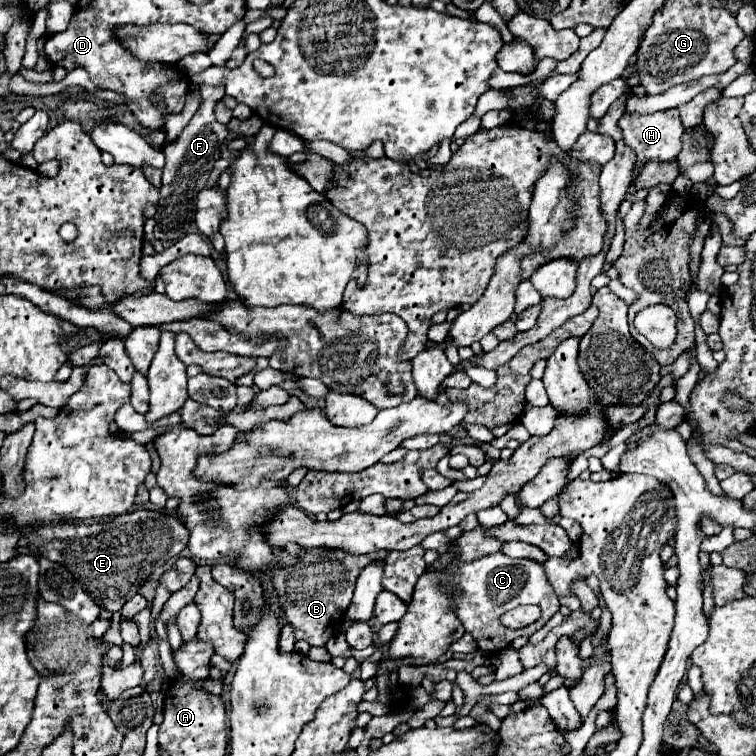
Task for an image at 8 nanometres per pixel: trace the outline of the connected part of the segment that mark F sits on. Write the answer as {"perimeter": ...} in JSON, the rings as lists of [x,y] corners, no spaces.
{"perimeter":[[[201,84],[199,86],[200,94],[202,94],[202,102],[198,112],[192,116],[192,120],[188,122],[188,126],[182,130],[182,134],[178,136],[178,142],[172,142],[164,148],[166,154],[166,166],[164,166],[164,174],[162,174],[162,186],[160,186],[160,202],[158,202],[158,210],[156,210],[156,226],[154,226],[154,236],[160,242],[176,242],[180,238],[184,238],[194,224],[194,198],[198,194],[198,180],[204,178],[216,164],[216,160],[220,160],[222,152],[220,146],[228,136],[228,128],[224,124],[220,124],[214,118],[214,106],[218,104],[218,100],[222,100],[226,96],[224,86],[210,86]]]}

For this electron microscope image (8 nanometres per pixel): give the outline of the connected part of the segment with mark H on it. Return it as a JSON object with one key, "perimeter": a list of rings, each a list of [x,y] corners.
{"perimeter":[[[664,110],[664,112],[654,112],[654,114],[624,114],[618,122],[618,126],[624,132],[624,142],[626,146],[630,146],[636,156],[638,156],[638,168],[636,168],[636,176],[642,170],[644,162],[650,158],[658,158],[662,162],[672,162],[676,160],[680,148],[682,148],[682,124],[680,124],[680,116],[678,110]]]}

